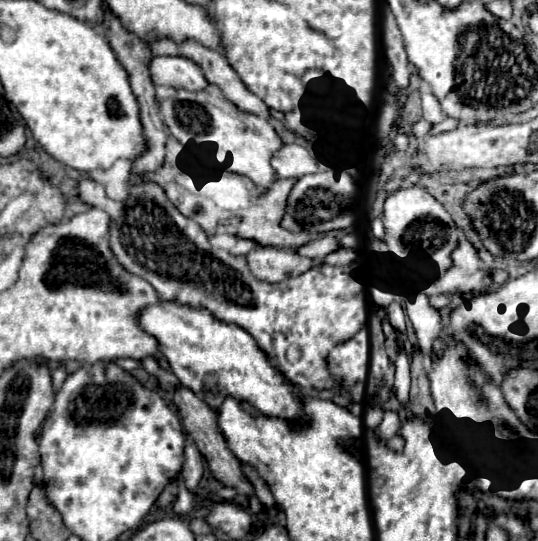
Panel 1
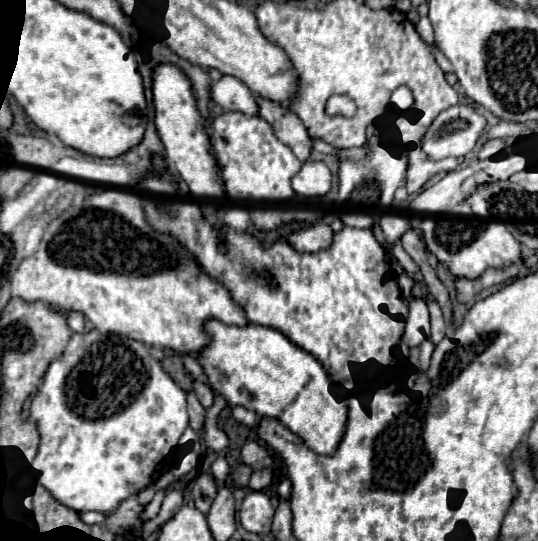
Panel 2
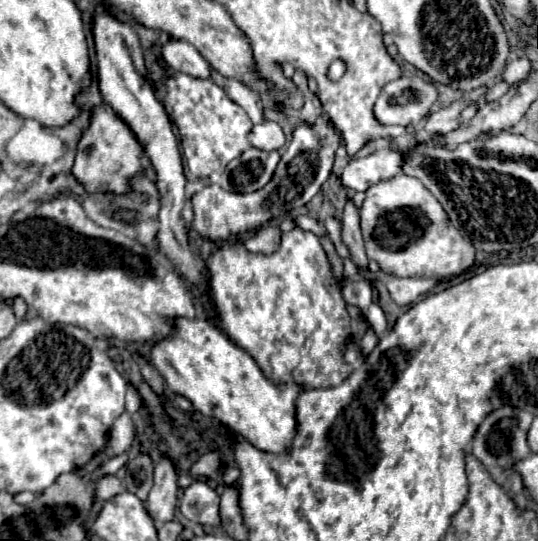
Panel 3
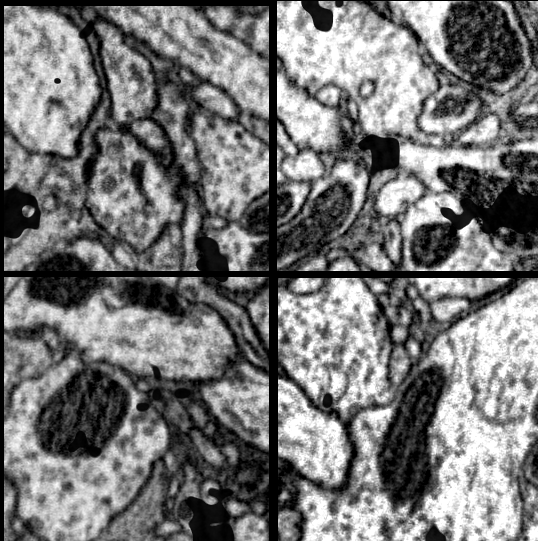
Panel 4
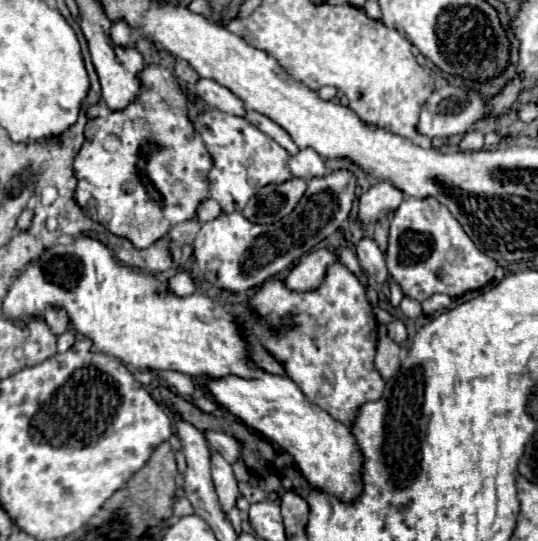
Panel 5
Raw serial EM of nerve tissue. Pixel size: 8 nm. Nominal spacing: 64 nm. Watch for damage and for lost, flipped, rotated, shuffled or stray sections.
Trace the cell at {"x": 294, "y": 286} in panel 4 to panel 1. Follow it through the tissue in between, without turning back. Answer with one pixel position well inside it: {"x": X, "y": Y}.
{"x": 275, "y": 266}

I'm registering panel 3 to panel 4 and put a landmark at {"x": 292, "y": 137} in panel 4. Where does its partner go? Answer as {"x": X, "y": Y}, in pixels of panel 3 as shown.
{"x": 262, "y": 111}

